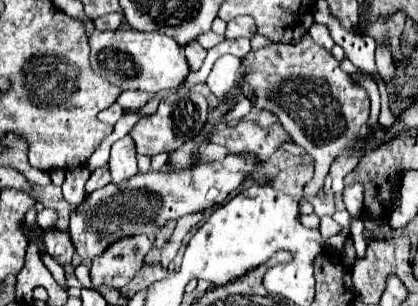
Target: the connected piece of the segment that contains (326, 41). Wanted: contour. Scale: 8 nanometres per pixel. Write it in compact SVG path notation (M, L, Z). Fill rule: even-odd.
M314 23L312 27L310 27L310 31L308 31L312 37L314 37L314 41L318 43L318 45L322 45L324 49L332 49L334 47L334 41L332 41L332 37L330 37L330 31L324 27L324 25L318 25L318 23Z

